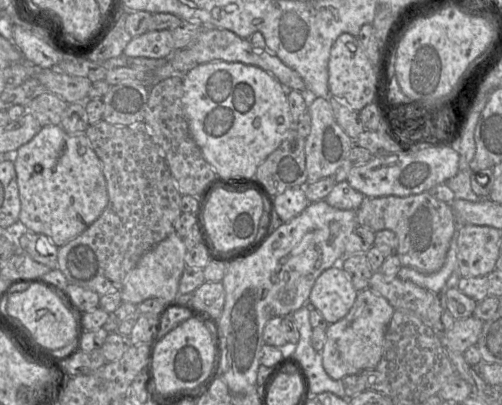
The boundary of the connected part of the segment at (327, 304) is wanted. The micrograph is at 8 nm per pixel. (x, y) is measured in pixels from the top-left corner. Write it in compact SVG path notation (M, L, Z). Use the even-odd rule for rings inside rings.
M336 264L325 270L315 281L308 305L317 309L328 324L344 318L352 308L358 291L350 275Z

